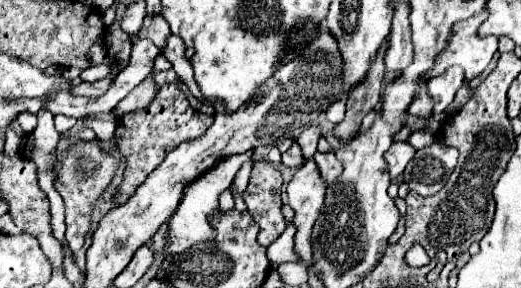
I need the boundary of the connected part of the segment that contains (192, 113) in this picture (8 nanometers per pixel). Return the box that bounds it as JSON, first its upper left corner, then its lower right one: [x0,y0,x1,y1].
[112,84,214,208]

